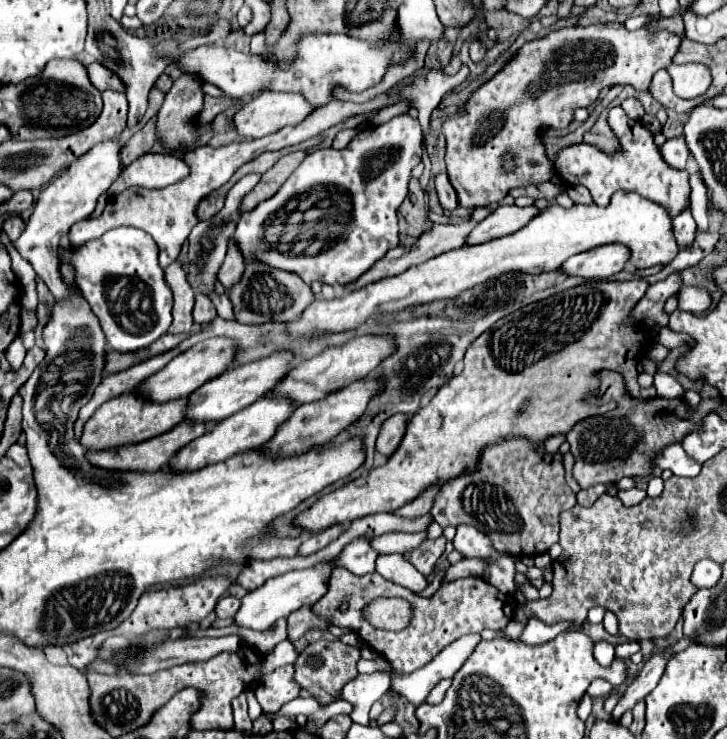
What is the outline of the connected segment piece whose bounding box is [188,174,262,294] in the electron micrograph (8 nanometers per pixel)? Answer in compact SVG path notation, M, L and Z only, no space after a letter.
M246 174L242 180L238 180L228 196L226 196L226 204L224 208L210 220L204 220L204 222L198 222L188 238L188 256L190 256L190 264L188 264L188 280L192 284L192 288L196 288L198 292L202 294L208 294L210 290L214 290L214 280L218 278L218 268L222 266L222 256L226 256L226 244L228 244L228 238L234 234L236 230L236 224L240 220L240 214L238 214L238 206L240 206L240 200L244 194L248 194L258 182L260 182L262 174Z

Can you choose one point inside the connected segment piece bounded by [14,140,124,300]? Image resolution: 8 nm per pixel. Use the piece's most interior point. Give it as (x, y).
(72, 195)

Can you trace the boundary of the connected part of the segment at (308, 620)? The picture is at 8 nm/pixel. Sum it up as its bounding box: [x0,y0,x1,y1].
[288,608,328,642]

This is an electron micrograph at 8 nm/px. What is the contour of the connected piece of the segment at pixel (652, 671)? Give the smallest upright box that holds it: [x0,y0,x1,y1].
[610,648,668,722]

